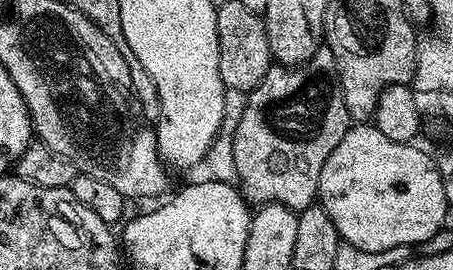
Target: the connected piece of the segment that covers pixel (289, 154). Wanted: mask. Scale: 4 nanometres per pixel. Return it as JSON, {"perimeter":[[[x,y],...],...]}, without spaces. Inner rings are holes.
{"perimeter":[[[327,44],[301,66],[274,64],[248,94],[248,107],[238,120],[238,132],[234,132],[234,166],[244,198],[252,204],[281,202],[297,212],[313,205],[322,168],[348,129],[340,73]]]}

